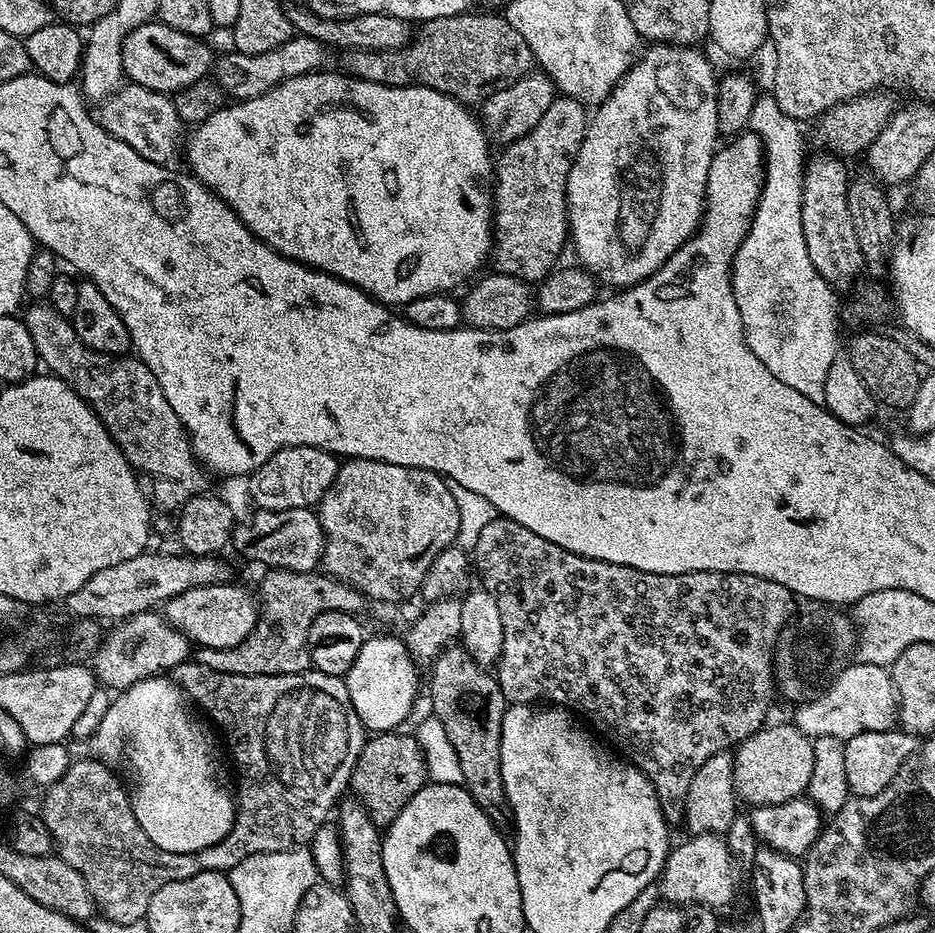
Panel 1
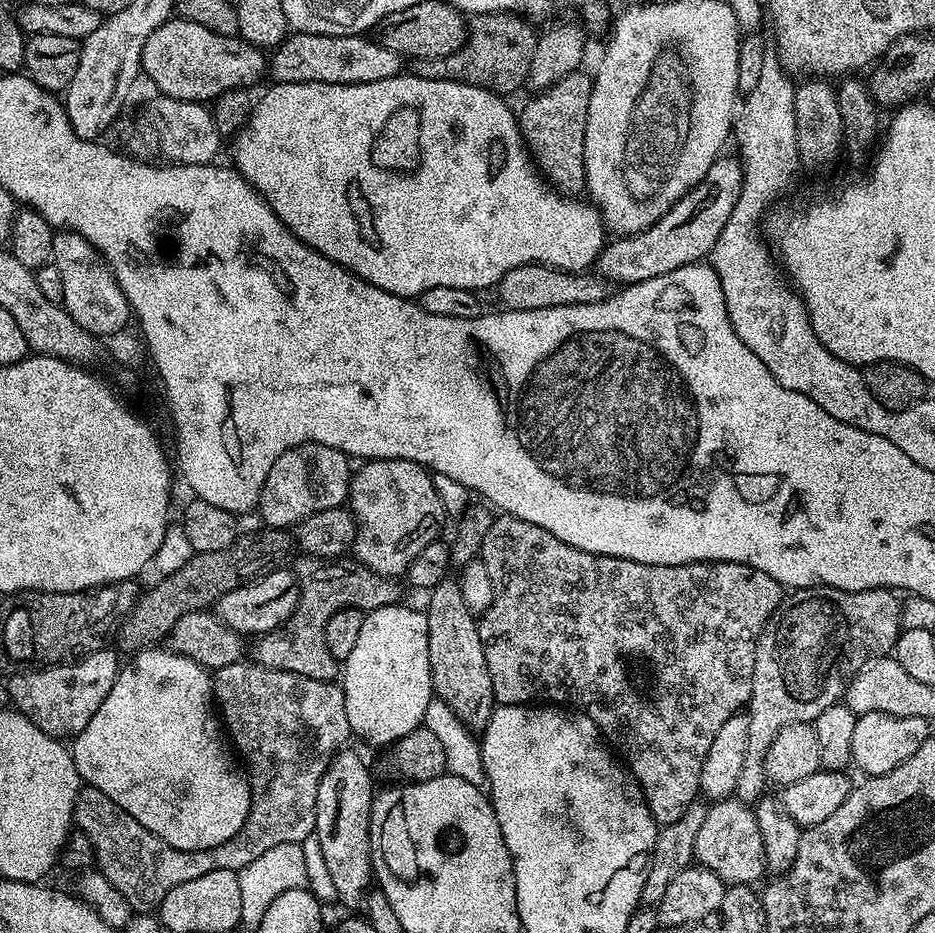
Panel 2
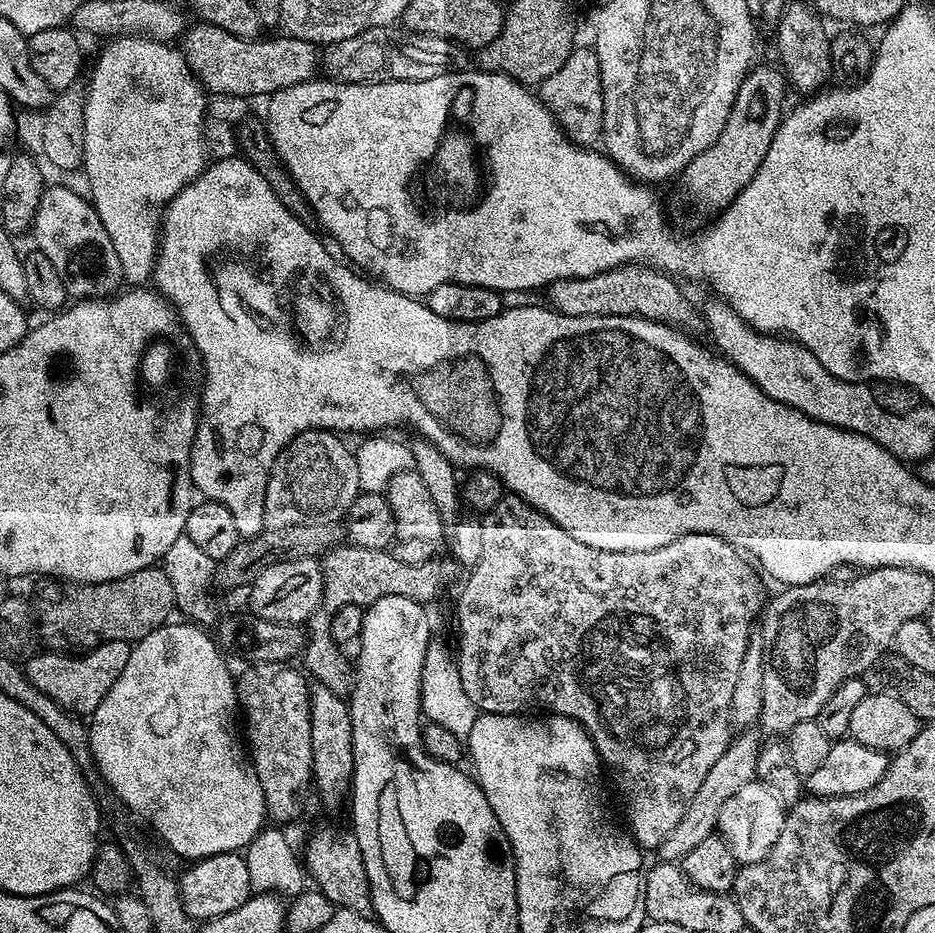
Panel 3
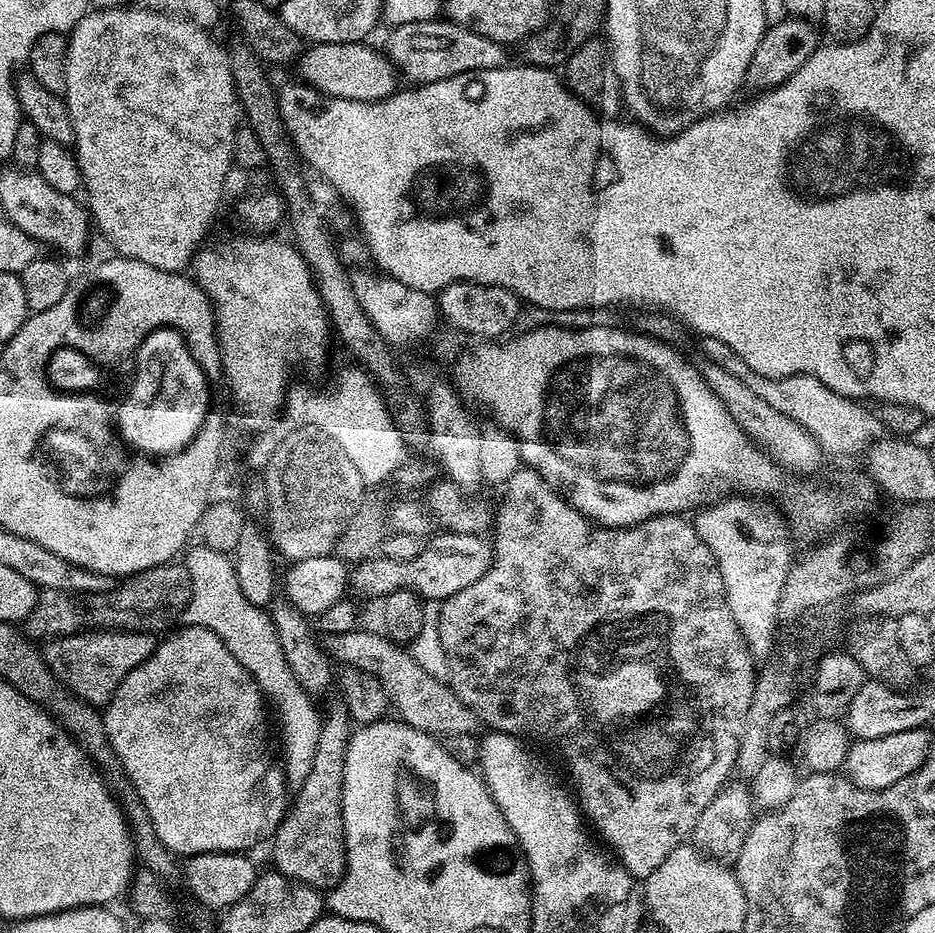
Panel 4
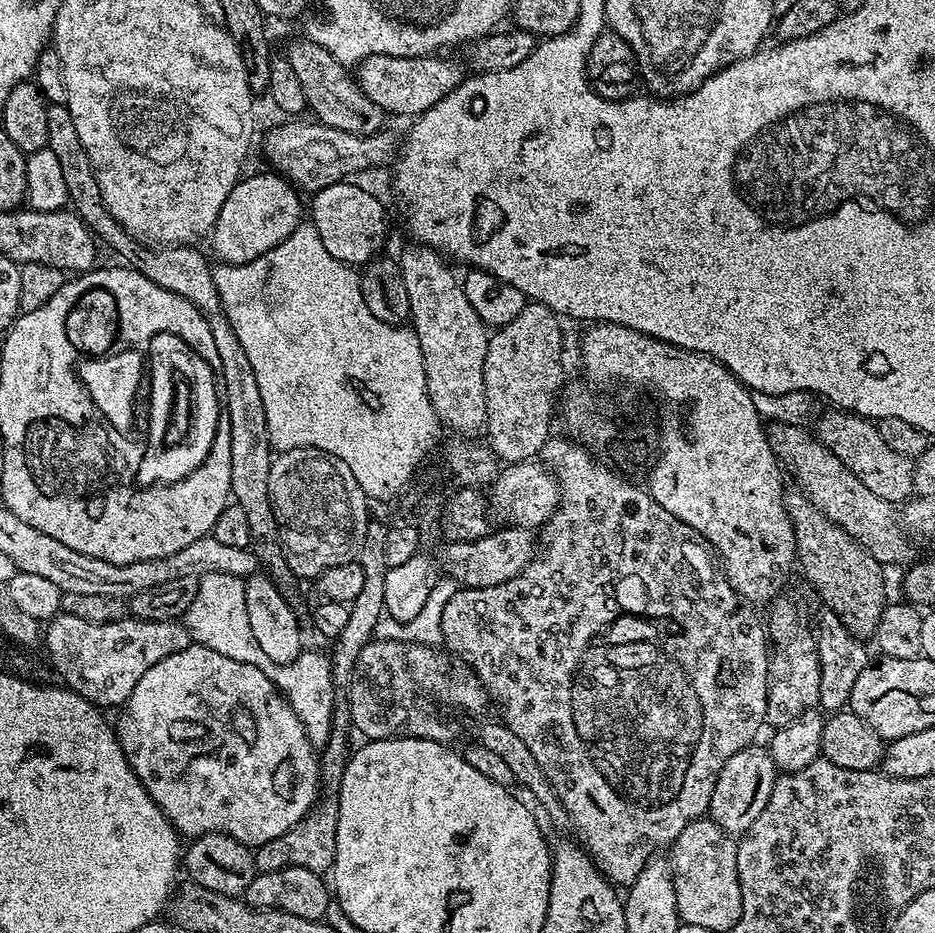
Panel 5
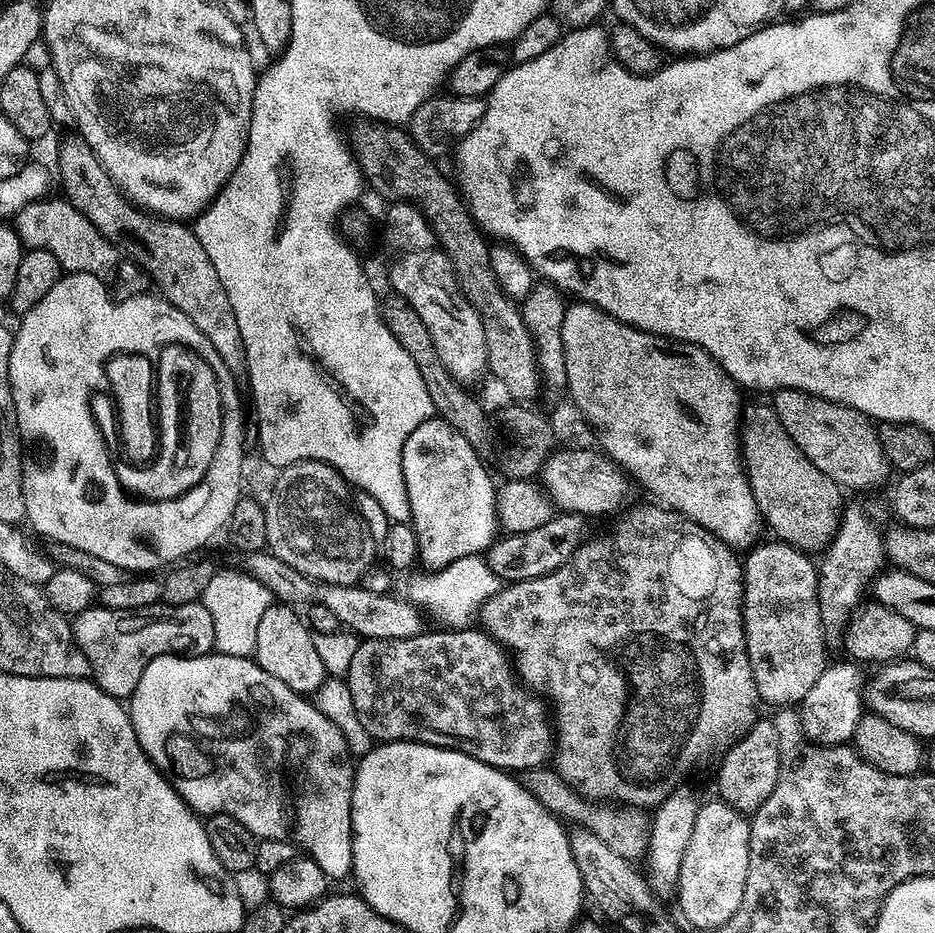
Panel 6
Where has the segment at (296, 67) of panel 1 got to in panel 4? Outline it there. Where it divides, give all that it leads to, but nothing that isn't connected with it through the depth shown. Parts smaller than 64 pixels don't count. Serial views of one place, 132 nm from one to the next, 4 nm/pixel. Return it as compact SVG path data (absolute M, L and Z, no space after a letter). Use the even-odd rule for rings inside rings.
M447 18L397 24L391 31L392 33L388 36L386 55L391 60L392 65L396 67L397 73L403 79L405 76L408 82L411 82L413 85L442 82L446 78L454 78L458 74L477 72L478 70L498 70L509 63L509 49L505 45L494 42L490 38L484 38L482 34L478 34L473 28L454 24Z

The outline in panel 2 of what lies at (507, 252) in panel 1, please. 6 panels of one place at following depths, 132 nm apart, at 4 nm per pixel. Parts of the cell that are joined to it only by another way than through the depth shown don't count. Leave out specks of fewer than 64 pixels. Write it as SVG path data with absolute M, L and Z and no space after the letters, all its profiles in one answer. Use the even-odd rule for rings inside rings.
M577 70L566 74L554 86L543 89L536 97L525 106L519 109L518 119L520 132L524 135L524 143L528 155L538 165L543 177L564 196L573 198L579 197L585 191L586 185L586 162L584 161L584 143L586 142L586 114L590 110L590 90L592 89L592 76L584 73L584 70Z

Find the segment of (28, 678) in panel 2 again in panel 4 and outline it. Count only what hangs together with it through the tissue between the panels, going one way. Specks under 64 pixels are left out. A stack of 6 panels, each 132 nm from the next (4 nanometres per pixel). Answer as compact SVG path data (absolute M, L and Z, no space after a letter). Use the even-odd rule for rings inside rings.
M81 630L71 636L57 636L43 645L44 661L63 684L78 698L97 706L107 706L114 698L122 678L134 670L156 648L157 637L150 632L109 632Z

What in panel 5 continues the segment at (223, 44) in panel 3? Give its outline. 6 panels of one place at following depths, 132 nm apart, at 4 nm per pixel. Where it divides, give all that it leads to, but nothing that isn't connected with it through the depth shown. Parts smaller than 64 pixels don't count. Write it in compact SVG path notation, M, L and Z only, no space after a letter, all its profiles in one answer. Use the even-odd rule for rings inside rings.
M374 54L360 61L354 72L354 79L361 90L381 108L385 114L397 112L400 116L415 118L422 115L434 102L442 102L466 79L466 68L456 60L447 60L447 55L390 56Z

